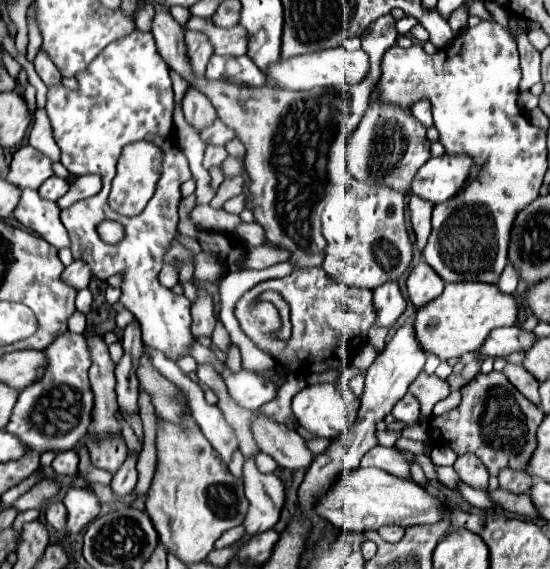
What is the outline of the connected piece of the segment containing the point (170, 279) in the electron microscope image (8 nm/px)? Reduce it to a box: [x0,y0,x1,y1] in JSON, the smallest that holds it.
[158,266,178,288]

